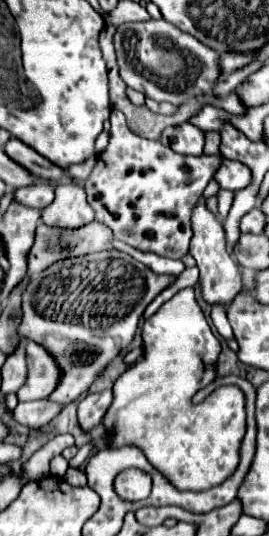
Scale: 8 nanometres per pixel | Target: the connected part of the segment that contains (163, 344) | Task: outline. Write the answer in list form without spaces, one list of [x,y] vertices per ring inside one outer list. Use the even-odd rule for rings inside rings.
[[[194,287],[178,291],[170,301],[166,301],[142,327],[144,357],[128,367],[114,383],[114,401],[104,417],[104,429],[112,429],[112,445],[122,447],[136,443],[148,461],[162,471],[178,489],[182,491],[204,491],[224,483],[240,463],[240,445],[246,431],[246,397],[236,385],[220,387],[206,397],[204,403],[192,405],[192,395],[206,387],[216,377],[216,359],[220,353],[220,343],[212,335],[212,329],[196,301]]]

